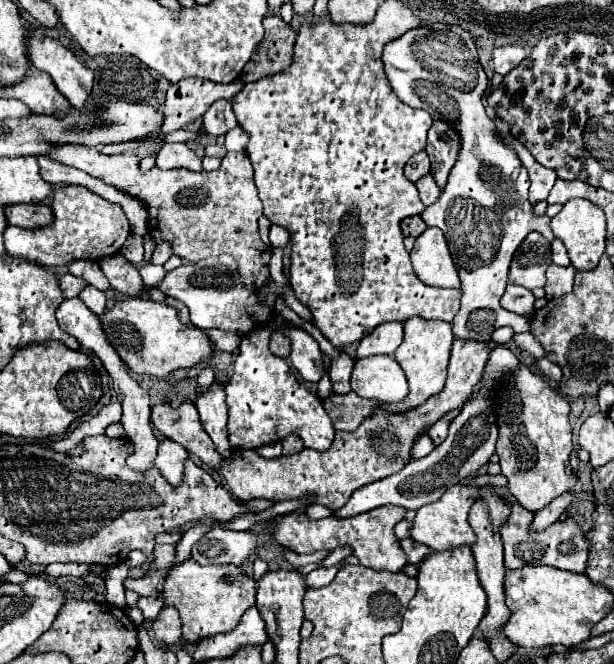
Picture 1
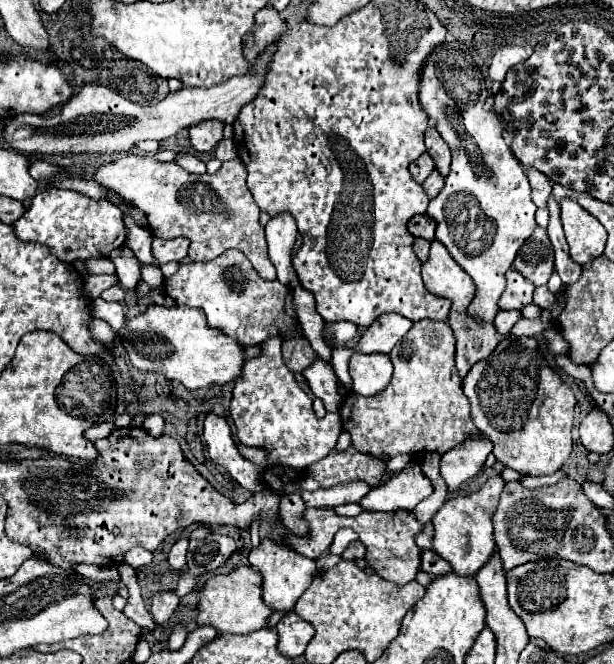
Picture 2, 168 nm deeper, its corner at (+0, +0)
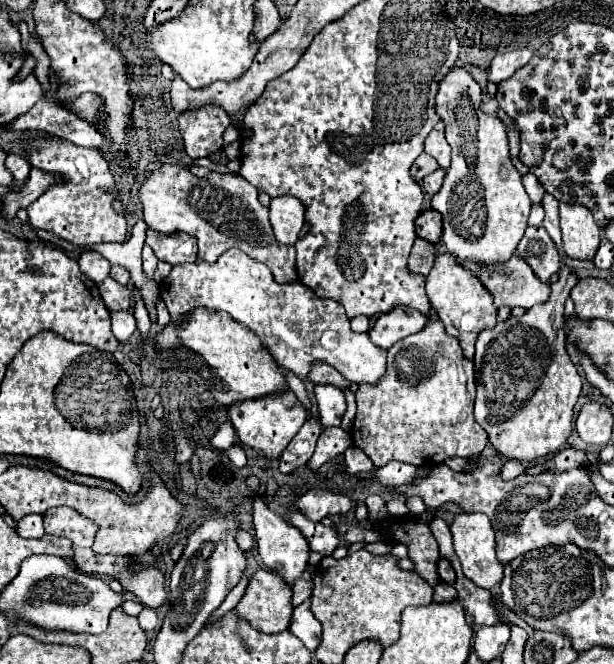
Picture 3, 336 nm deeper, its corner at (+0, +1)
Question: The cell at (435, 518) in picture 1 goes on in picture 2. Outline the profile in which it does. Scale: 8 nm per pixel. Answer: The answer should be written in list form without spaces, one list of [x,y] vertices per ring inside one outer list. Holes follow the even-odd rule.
[[[492,477],[488,479],[478,491],[468,493],[468,495],[456,495],[452,499],[448,499],[432,517],[432,525],[434,525],[434,537],[432,537],[432,551],[436,551],[440,557],[444,557],[450,565],[452,571],[458,575],[476,575],[478,569],[490,559],[490,555],[494,553],[494,537],[492,537],[492,513],[498,505],[498,497],[502,493],[504,487],[504,479],[502,477]]]

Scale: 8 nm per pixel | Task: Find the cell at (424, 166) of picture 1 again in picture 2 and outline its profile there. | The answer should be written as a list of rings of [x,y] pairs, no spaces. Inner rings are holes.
[[[428,153],[420,155],[412,165],[410,165],[410,173],[414,177],[416,183],[424,183],[424,179],[434,171],[434,161],[428,157]]]

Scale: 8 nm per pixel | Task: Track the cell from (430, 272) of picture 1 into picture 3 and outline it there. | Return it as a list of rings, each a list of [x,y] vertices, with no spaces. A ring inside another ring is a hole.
[[[442,254],[436,258],[436,264],[426,278],[426,294],[432,308],[438,312],[446,332],[460,342],[466,358],[472,358],[476,336],[486,328],[494,328],[496,324],[496,306],[490,292],[456,258],[452,258],[450,254]]]

